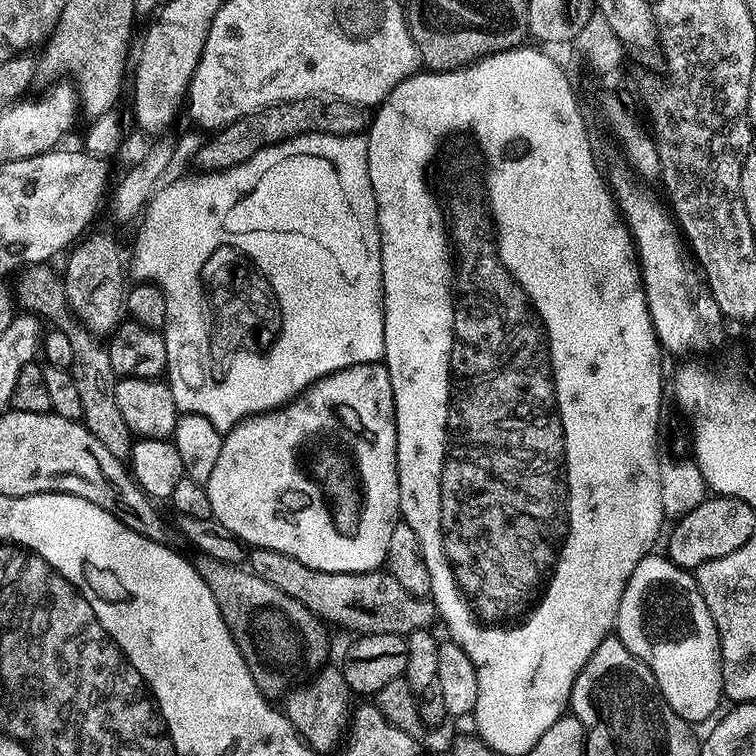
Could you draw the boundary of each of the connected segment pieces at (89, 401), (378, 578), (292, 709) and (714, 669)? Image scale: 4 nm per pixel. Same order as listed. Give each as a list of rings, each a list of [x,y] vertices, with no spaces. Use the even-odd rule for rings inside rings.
[[[49,263],[25,265],[16,275],[12,283],[14,302],[25,311],[52,321],[53,327],[68,336],[72,347],[72,360],[68,367],[78,396],[82,401],[83,423],[91,430],[98,442],[105,446],[119,460],[127,461],[131,457],[134,437],[126,420],[119,411],[118,400],[115,397],[118,378],[110,363],[107,347],[72,314],[65,294],[63,279],[50,268]]]
[[[269,548],[251,549],[250,569],[258,578],[265,579],[278,590],[282,590],[282,593],[302,602],[322,620],[352,630],[354,634],[386,633],[405,637],[414,631],[427,629],[427,625],[432,620],[435,621],[438,614],[432,601],[412,597],[386,570],[318,571],[298,562],[298,558],[290,558],[290,554],[282,554]]]
[[[325,666],[318,675],[307,685],[305,692],[293,691],[287,697],[288,708],[286,715],[301,740],[313,748],[317,754],[332,752],[345,739],[350,728],[350,721],[354,716],[353,692],[348,689],[348,683],[343,671],[339,667]],[[340,740],[340,741],[339,741]]]
[[[649,554],[629,578],[622,602],[618,606],[615,635],[650,669],[658,682],[666,702],[689,724],[699,725],[699,720],[708,720],[717,715],[716,707],[724,696],[724,675],[720,669],[720,635],[714,618],[702,598],[696,577],[691,571],[680,568],[667,555]]]

